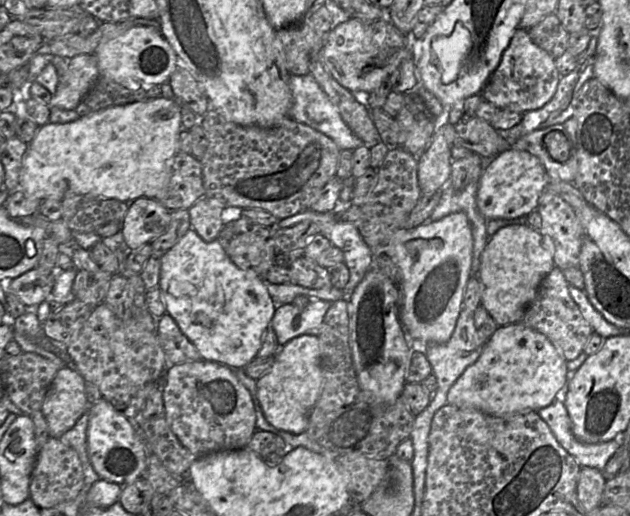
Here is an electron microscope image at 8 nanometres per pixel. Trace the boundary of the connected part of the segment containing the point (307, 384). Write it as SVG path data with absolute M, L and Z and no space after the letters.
M301 335L280 346L269 372L256 381L258 401L267 422L292 434L305 432L308 415L320 396L322 381L318 336Z

